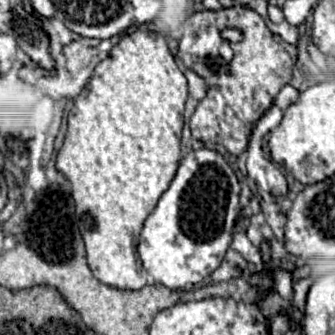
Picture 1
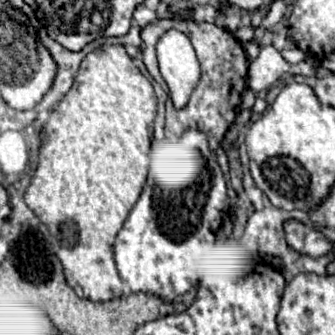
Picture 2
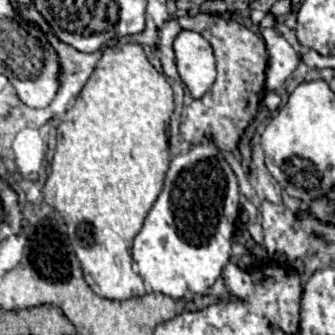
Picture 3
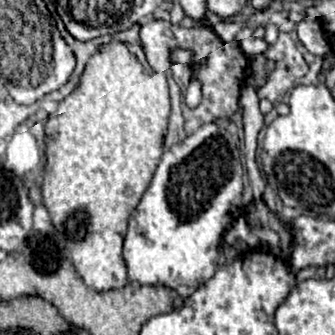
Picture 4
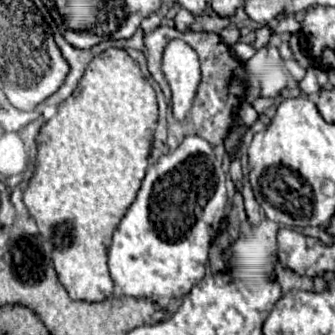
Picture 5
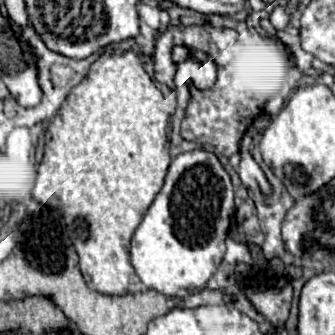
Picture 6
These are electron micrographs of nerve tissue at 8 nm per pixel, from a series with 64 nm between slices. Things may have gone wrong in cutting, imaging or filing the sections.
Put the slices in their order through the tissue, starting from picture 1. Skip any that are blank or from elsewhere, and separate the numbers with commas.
1, 6, 3, 2, 5, 4

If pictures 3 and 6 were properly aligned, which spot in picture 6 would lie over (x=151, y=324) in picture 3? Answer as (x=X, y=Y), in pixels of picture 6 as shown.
(x=143, y=319)

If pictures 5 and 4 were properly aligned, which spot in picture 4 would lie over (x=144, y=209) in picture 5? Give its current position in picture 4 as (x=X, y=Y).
(x=161, y=199)

